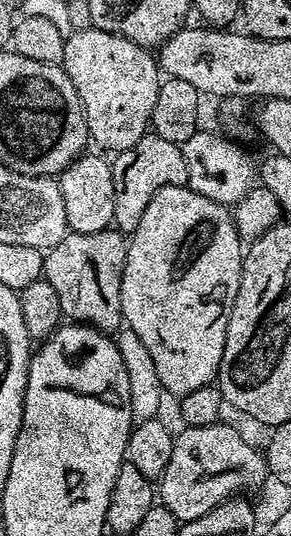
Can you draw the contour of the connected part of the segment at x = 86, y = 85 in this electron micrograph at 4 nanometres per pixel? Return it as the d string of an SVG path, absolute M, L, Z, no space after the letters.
M96 28L72 32L65 38L61 67L76 87L93 144L121 151L146 136L160 84L159 62L150 53L149 48Z

